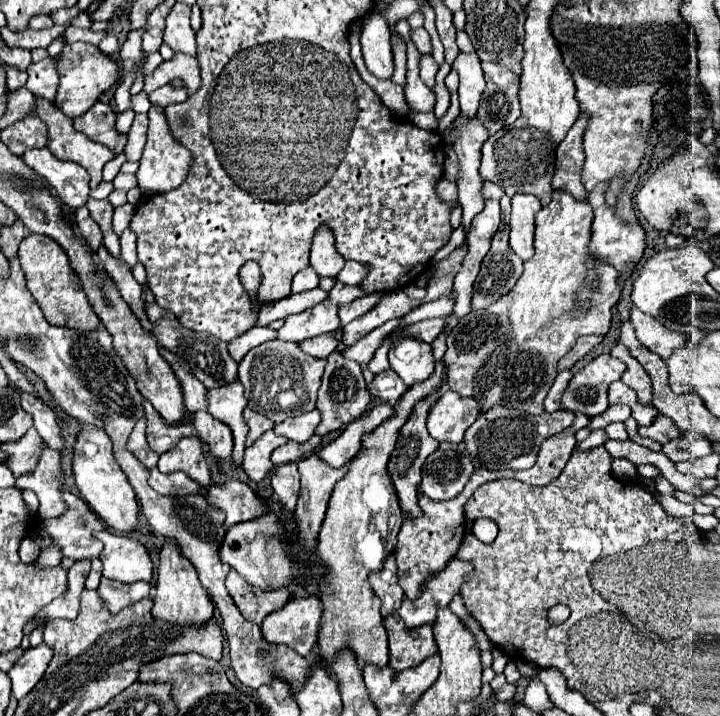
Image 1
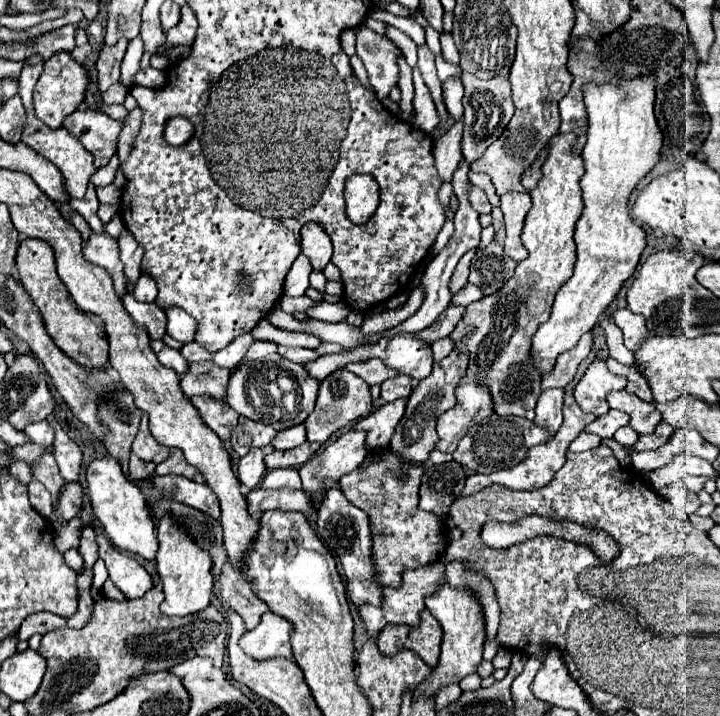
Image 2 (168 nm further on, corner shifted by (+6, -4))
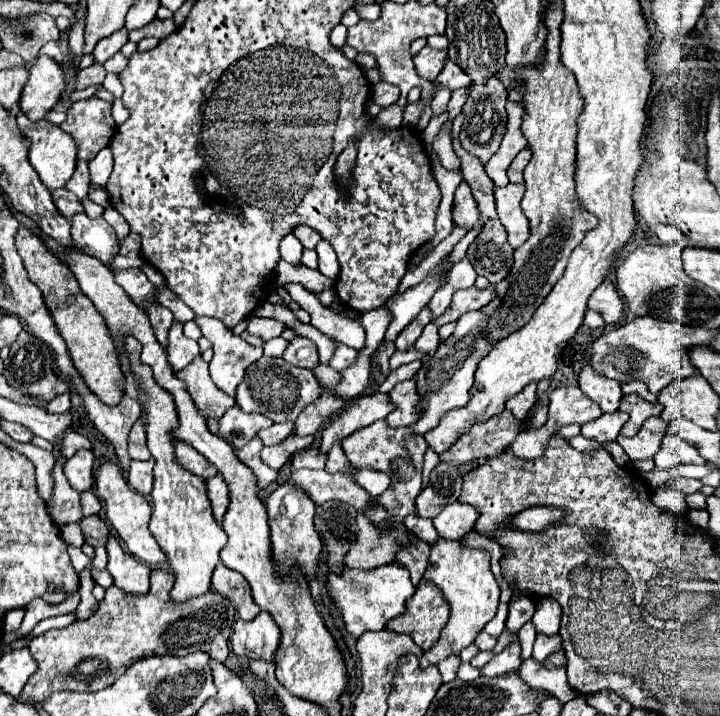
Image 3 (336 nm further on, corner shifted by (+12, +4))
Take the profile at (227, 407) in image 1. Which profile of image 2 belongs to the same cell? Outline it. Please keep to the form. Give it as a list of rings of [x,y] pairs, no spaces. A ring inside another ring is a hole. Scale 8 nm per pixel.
[[[214,362],[208,364],[190,364],[190,370],[182,376],[180,386],[190,400],[192,396],[206,396],[212,400],[226,400],[230,370],[216,366]]]

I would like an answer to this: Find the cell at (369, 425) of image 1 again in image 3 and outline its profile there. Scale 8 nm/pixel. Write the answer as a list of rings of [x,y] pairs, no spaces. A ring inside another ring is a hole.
[[[416,378],[396,384],[390,392],[390,398],[396,404],[396,410],[388,416],[388,424],[392,428],[410,426],[420,418],[422,408],[418,410],[420,398],[418,398],[418,388],[416,388]]]

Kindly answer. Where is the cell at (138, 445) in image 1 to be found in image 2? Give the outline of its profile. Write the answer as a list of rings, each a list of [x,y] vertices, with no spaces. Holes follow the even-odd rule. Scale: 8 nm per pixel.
[[[130,454],[130,466],[128,466],[128,472],[130,472],[130,480],[134,482],[140,482],[140,480],[146,480],[152,472],[146,472],[146,462],[140,460],[138,456]]]

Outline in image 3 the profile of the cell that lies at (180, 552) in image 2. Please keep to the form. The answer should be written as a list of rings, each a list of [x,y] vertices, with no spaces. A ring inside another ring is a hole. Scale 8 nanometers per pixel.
[[[134,336],[124,338],[124,356],[128,360],[130,374],[138,390],[138,400],[146,412],[144,416],[148,426],[148,448],[156,460],[150,532],[160,544],[160,548],[166,552],[168,562],[176,574],[176,582],[170,596],[176,602],[184,602],[192,596],[200,596],[210,590],[212,572],[220,562],[218,554],[226,544],[226,534],[212,516],[206,482],[176,464],[176,438],[172,436],[172,428],[176,428],[176,406],[172,394],[160,388],[152,376],[152,370],[140,362],[140,342]]]

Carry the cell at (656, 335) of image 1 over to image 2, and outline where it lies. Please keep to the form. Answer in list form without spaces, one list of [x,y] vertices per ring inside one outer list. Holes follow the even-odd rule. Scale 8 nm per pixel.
[[[628,308],[624,310],[616,310],[614,312],[614,322],[616,326],[622,330],[624,334],[624,344],[634,352],[642,346],[644,340],[650,338],[650,330],[644,324],[644,316],[638,316],[634,312],[630,312]]]

